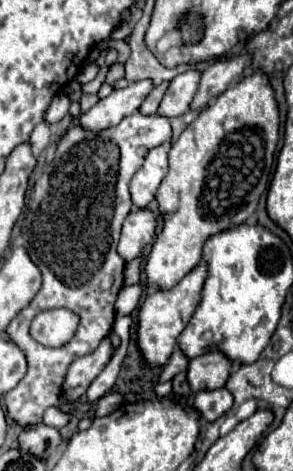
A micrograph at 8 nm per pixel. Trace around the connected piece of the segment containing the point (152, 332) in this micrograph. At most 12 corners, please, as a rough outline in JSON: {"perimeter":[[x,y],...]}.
{"perimeter":[[208,265],[172,289],[148,289],[138,347],[150,367],[168,363],[188,325]]}

